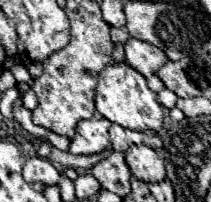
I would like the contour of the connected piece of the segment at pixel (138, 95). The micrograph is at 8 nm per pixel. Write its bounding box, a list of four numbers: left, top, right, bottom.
[96,62,164,130]

